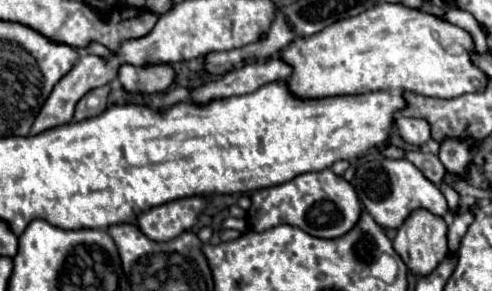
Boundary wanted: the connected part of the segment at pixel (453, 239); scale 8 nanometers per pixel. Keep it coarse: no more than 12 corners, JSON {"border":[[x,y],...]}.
{"border":[[470,209],[448,228],[448,253],[457,253],[473,220]]}

